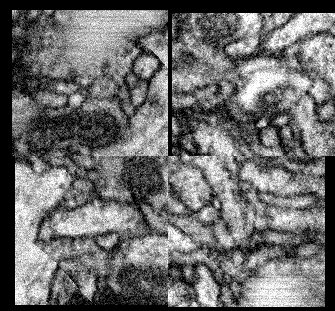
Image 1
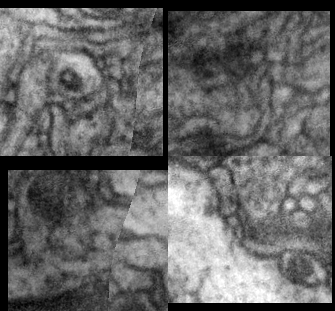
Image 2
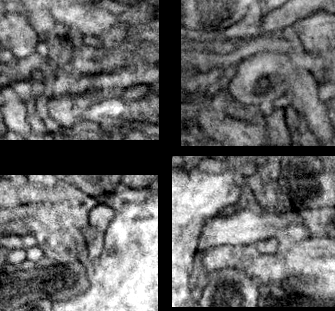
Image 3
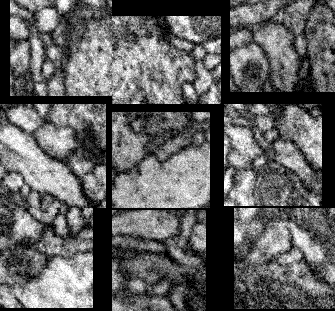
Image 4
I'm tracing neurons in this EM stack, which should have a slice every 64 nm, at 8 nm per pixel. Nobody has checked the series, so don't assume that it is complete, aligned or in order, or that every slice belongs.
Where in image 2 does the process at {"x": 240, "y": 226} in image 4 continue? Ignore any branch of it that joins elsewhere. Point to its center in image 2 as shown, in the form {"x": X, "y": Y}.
{"x": 130, "y": 280}

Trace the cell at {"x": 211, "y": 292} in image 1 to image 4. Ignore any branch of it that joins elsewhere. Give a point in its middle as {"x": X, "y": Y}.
{"x": 24, "y": 117}

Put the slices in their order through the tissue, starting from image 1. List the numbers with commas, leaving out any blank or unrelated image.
1, 3, 2, 4

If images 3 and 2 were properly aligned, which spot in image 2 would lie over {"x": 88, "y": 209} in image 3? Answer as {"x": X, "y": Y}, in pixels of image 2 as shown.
{"x": 231, "y": 168}

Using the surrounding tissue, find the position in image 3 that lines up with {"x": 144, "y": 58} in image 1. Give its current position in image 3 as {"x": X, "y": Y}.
{"x": 99, "y": 210}

